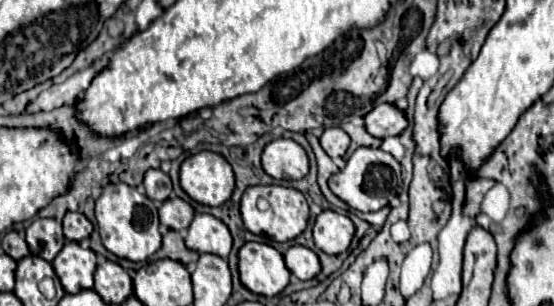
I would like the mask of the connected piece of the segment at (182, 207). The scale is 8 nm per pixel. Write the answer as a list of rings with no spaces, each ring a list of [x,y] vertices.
[[[173,196],[173,198],[167,198],[161,206],[159,206],[159,220],[163,226],[171,228],[171,230],[177,230],[177,232],[185,232],[193,220],[195,212],[193,208],[189,206],[189,202]]]

